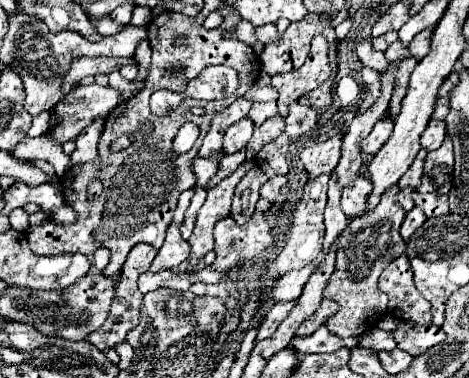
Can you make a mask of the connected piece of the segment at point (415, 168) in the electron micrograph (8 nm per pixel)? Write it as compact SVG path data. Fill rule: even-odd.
M419 150L415 162L409 166L409 170L401 176L399 186L401 188L417 188L421 184L421 176L423 176L423 160L425 160L427 150Z

